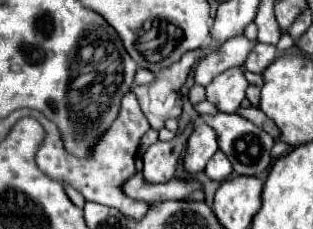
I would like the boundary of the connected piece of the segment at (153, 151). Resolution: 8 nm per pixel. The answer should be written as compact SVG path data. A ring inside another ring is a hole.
M191 121L180 136L176 136L170 142L154 142L146 152L144 152L144 180L146 182L166 182L174 176L178 160L183 157L186 149L186 140L194 129Z

